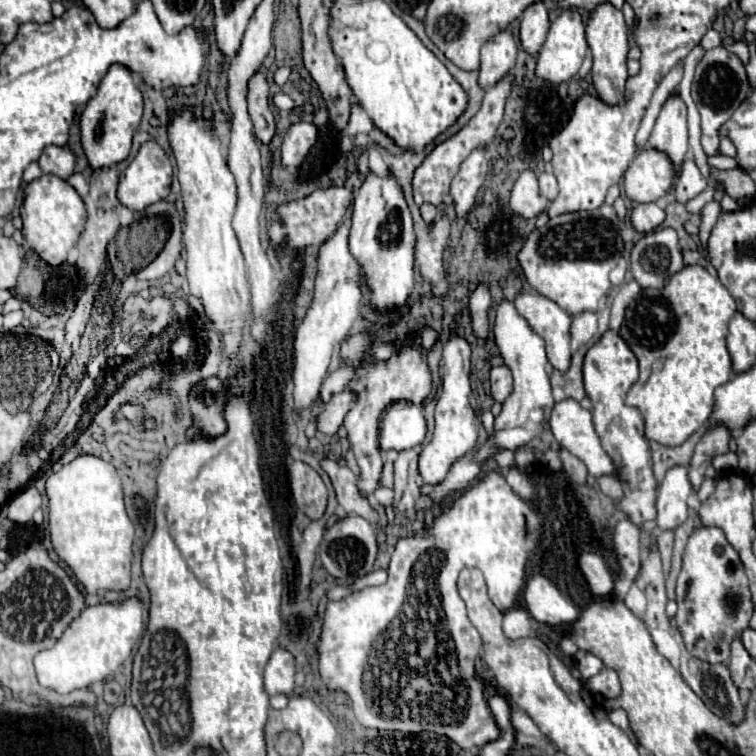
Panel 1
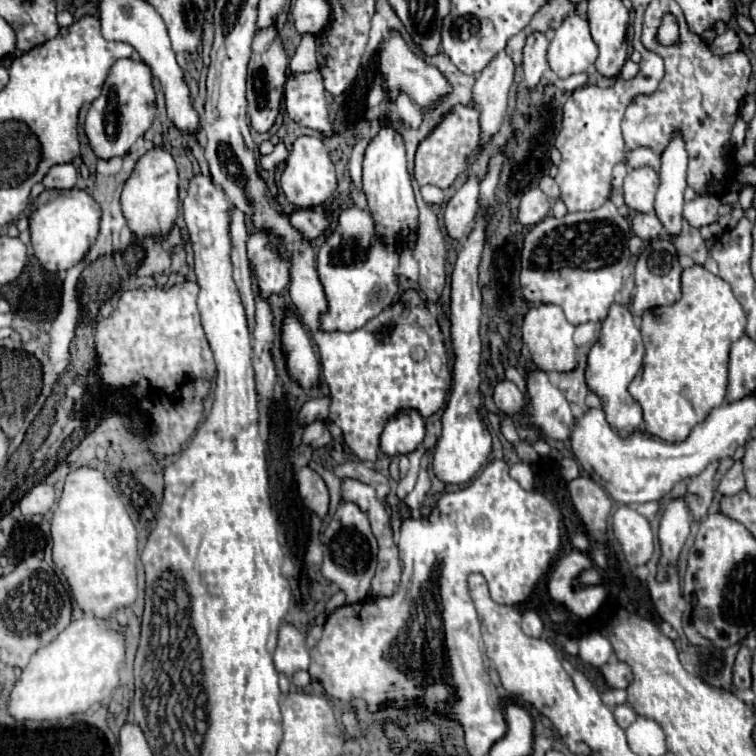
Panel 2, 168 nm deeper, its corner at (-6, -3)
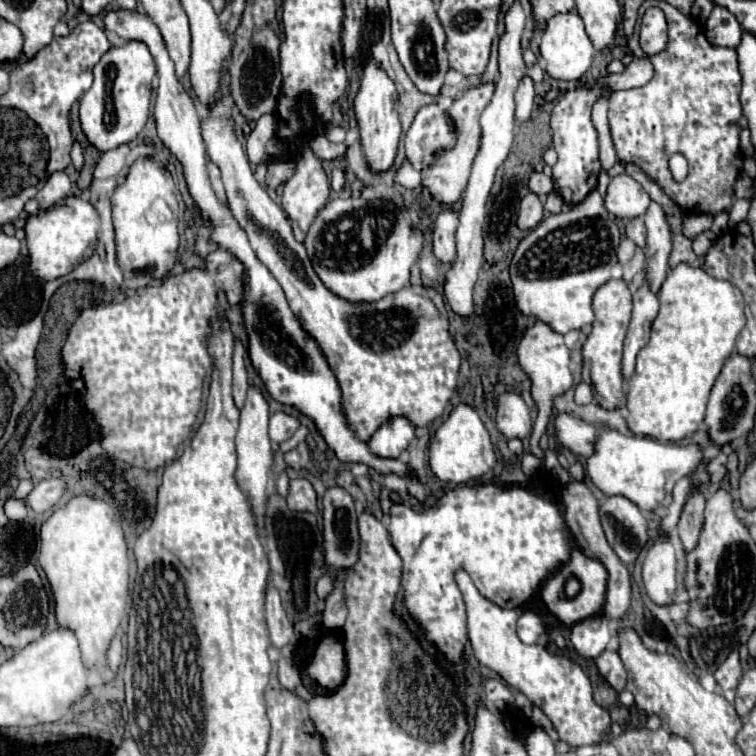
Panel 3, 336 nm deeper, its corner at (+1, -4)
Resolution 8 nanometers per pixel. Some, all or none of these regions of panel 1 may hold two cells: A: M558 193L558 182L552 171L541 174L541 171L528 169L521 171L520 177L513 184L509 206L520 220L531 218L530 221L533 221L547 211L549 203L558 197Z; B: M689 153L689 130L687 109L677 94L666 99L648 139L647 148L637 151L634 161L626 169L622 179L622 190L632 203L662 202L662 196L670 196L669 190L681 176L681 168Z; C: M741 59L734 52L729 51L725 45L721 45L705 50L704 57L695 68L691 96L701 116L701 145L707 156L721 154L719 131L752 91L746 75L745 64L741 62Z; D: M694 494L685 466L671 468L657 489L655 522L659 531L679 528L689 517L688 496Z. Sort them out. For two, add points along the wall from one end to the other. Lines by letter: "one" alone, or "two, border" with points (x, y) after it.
A: two, border (538, 172), (536, 177), (539, 190), (550, 201)
B: two, border (648, 145), (661, 151), (669, 160), (673, 170), (674, 181)
C: one
D: one

